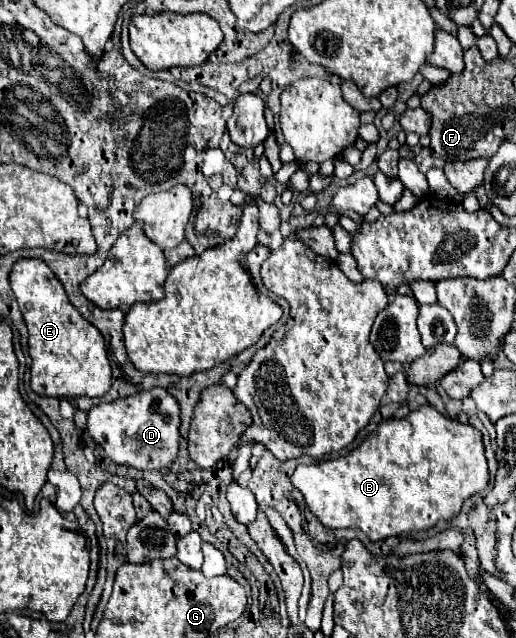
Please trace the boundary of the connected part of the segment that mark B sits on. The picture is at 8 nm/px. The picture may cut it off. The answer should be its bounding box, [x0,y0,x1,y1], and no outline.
[291,404,489,540]

